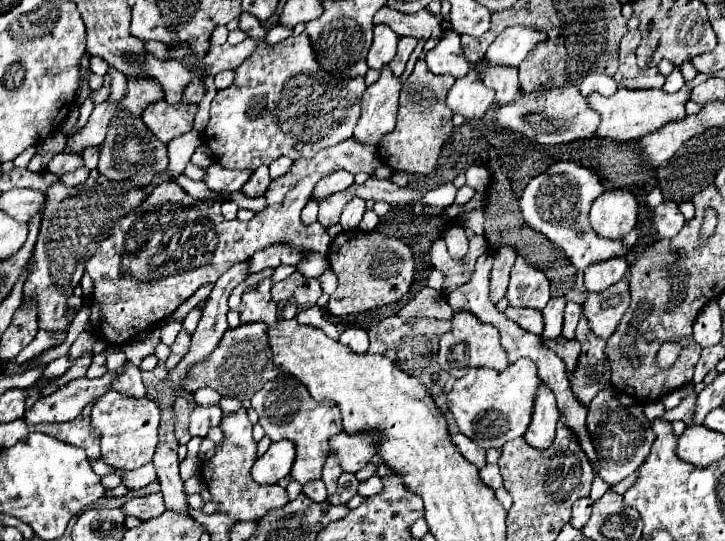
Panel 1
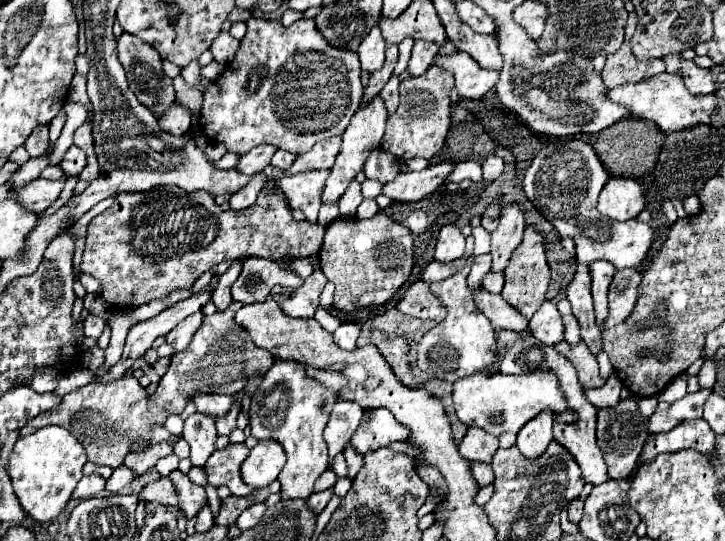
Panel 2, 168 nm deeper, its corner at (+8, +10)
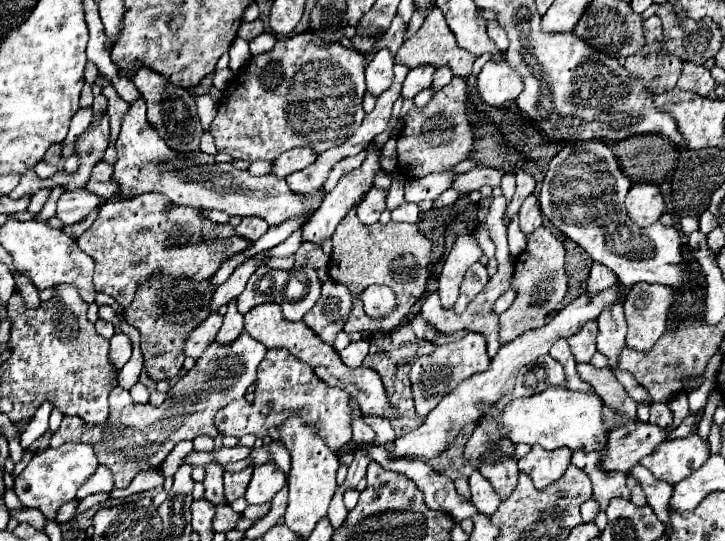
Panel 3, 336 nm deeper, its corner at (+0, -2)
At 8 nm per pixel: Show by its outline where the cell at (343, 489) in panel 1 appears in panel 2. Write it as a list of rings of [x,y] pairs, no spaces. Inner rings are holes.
[[[328,488],[328,490],[324,490],[324,492],[314,492],[314,494],[308,498],[308,504],[310,504],[310,508],[312,508],[316,514],[320,514],[332,496],[334,496],[334,488]]]

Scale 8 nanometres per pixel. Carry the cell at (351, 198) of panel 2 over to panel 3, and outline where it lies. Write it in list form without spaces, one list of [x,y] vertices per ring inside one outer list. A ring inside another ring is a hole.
[[[372,188],[368,196],[358,204],[358,218],[364,224],[374,224],[378,222],[380,214],[386,210],[386,190]]]

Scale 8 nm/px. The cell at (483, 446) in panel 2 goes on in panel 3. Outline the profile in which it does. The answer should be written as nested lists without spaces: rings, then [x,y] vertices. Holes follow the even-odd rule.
[[[506,458],[506,460],[500,460],[496,464],[482,462],[480,472],[484,474],[484,478],[490,480],[492,488],[496,488],[500,500],[508,498],[512,494],[512,490],[516,488],[516,480],[518,480],[516,458]]]

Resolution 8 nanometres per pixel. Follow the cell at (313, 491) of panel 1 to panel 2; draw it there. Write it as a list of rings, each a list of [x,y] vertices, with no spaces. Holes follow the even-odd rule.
[[[330,470],[330,472],[324,472],[324,474],[316,480],[316,488],[314,488],[314,492],[320,492],[320,490],[330,488],[336,480],[338,480],[338,476],[336,476],[332,470]]]

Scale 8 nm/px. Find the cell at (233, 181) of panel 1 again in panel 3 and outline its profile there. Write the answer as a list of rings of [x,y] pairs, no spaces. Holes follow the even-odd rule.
[[[292,148],[292,150],[284,152],[282,156],[278,156],[274,160],[274,166],[276,168],[272,170],[272,174],[274,176],[280,176],[280,178],[286,178],[288,174],[310,166],[316,158],[318,158],[318,154],[312,152],[310,148]]]

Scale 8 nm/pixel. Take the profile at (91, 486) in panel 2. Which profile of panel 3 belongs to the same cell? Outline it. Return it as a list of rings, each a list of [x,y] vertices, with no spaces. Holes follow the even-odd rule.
[[[76,500],[64,504],[64,508],[60,508],[60,512],[56,512],[56,522],[62,522],[62,524],[70,522],[72,516],[74,516],[74,512],[76,512],[76,506],[78,506]]]

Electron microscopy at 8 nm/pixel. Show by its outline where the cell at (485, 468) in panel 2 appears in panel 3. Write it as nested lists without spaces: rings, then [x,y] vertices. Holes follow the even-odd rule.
[[[474,470],[470,476],[470,492],[472,492],[472,504],[486,516],[492,516],[500,504],[498,494],[494,492],[492,484],[478,472]]]

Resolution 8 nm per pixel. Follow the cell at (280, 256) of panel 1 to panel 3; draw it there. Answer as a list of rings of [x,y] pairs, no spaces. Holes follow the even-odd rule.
[[[236,300],[228,302],[228,312],[226,312],[224,324],[216,336],[216,342],[218,344],[232,344],[232,340],[236,340],[238,332],[242,330],[242,324],[244,324],[244,318],[236,308]]]

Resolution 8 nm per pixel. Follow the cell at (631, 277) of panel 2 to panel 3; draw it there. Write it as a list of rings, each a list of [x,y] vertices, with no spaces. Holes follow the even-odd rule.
[[[640,282],[632,288],[632,292],[628,294],[626,302],[624,302],[624,312],[626,312],[626,322],[628,322],[628,336],[626,342],[632,350],[638,352],[648,352],[650,348],[654,348],[656,340],[660,340],[660,336],[668,330],[668,320],[670,320],[670,308],[674,304],[674,300],[682,296],[682,292],[678,288],[672,286],[662,286],[662,284],[646,284]]]

